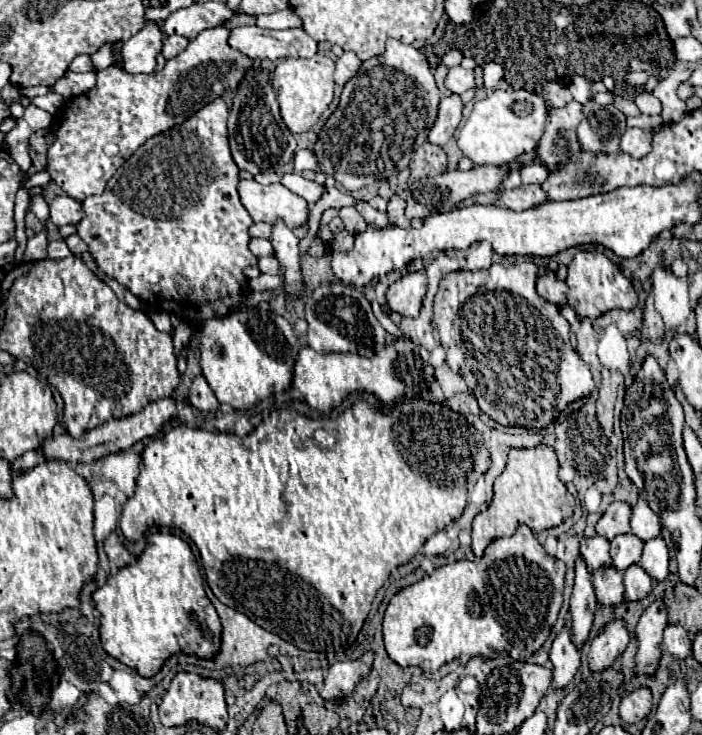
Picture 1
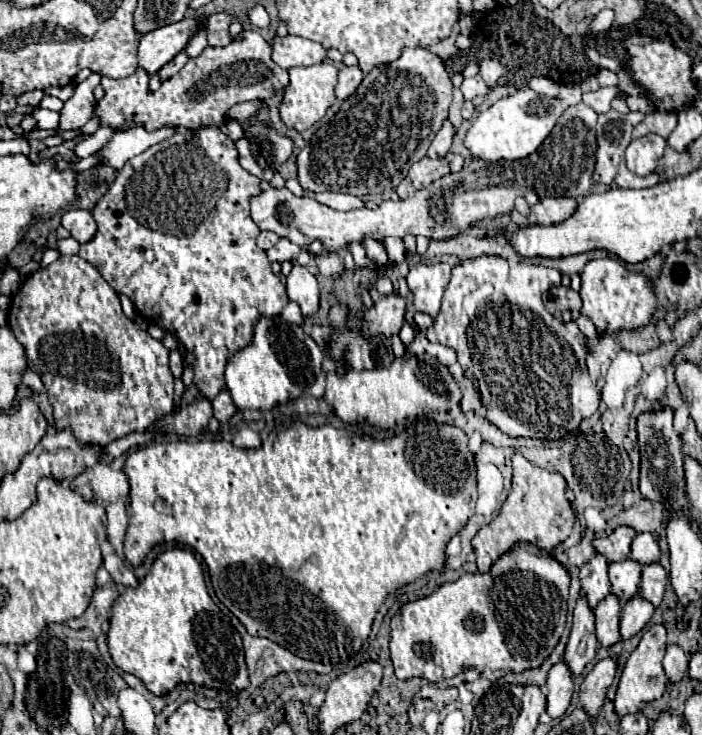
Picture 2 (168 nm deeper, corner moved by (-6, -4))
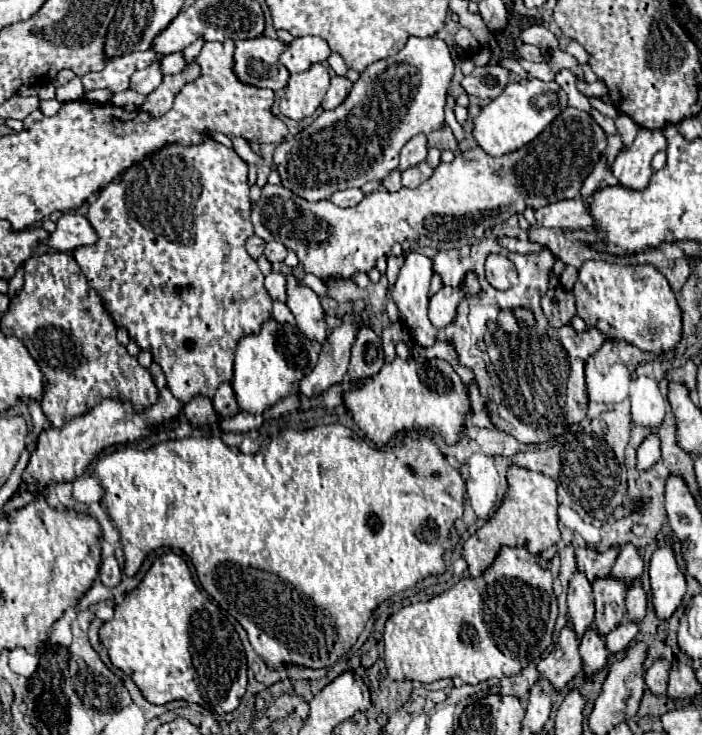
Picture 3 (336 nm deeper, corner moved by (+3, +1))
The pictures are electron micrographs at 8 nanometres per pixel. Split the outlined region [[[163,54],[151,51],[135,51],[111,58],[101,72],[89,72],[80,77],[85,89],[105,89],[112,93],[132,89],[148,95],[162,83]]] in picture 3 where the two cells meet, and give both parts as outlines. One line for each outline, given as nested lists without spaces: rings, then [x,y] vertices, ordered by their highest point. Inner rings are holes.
[[[135,51],[117,58],[111,58],[101,72],[89,72],[80,77],[85,89],[105,89],[112,93],[130,89],[130,77],[139,69],[144,69],[155,60],[163,59],[163,54],[151,51]]]
[[[162,59],[151,62],[147,68],[139,69],[130,77],[130,89],[142,94],[148,95],[154,90],[160,83],[162,83],[163,72]]]

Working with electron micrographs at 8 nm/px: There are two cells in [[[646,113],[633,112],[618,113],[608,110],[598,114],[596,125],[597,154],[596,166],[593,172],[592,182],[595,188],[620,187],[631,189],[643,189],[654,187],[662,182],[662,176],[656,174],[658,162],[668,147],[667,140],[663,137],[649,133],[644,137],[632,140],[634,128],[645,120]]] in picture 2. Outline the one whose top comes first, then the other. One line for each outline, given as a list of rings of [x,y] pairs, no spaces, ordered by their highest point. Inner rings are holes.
[[[608,110],[603,114],[598,114],[598,120],[596,125],[597,134],[597,154],[596,154],[596,166],[593,172],[592,182],[595,188],[599,187],[620,187],[631,189],[643,189],[654,187],[658,183],[662,182],[662,176],[656,174],[656,172],[650,173],[646,177],[639,177],[627,169],[625,162],[625,150],[627,150],[628,143],[632,140],[632,132],[634,128],[639,126],[645,120],[646,113],[633,112],[618,113],[615,110]]]
[[[653,133],[630,140],[625,150],[627,169],[639,177],[646,177],[656,172],[658,162],[667,147],[667,140]]]

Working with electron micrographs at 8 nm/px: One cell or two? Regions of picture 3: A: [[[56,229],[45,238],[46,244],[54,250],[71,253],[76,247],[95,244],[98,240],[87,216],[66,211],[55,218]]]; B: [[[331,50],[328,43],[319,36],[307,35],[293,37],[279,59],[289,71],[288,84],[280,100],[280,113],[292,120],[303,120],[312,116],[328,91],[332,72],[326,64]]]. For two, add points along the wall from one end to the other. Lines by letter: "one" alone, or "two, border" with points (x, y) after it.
A: one
B: two, border (325, 63), (312, 63), (302, 71), (289, 73)

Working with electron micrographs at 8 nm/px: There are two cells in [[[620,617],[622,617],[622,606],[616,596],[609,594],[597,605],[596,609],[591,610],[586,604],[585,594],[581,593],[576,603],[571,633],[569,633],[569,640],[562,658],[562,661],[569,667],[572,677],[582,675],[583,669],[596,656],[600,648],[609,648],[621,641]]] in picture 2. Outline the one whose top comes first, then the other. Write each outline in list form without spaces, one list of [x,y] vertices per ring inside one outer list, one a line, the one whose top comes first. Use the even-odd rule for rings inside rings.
[[[581,593],[576,603],[570,632],[562,661],[575,678],[582,675],[583,669],[600,649],[595,635],[595,614],[586,604],[585,594]]]
[[[609,594],[593,610],[595,614],[595,635],[600,648],[609,648],[621,641],[620,617],[622,606],[616,596]]]

